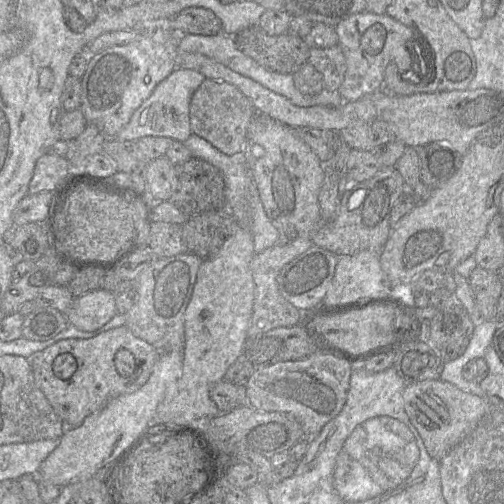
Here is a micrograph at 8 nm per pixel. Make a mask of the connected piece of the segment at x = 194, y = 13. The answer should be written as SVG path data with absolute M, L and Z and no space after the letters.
M186 8L171 18L172 30L178 34L212 36L222 33L221 20L204 8Z

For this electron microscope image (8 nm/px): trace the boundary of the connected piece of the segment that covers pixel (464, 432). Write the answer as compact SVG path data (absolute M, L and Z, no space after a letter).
M441 379L408 383L402 396L405 411L418 430L428 454L439 462L474 430L487 413L485 399Z

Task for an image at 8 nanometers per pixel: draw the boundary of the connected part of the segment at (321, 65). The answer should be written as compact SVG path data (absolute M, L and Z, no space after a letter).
M339 45L311 48L308 63L322 74L325 90L339 92L346 72L346 60Z

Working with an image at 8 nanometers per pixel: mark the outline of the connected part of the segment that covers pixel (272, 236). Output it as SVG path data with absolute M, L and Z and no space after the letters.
M193 133L182 143L189 149L194 158L200 158L209 162L223 174L227 211L239 224L247 224L249 226L253 236L255 254L276 245L279 242L279 232L265 213L257 187L243 160L243 154L226 155Z

